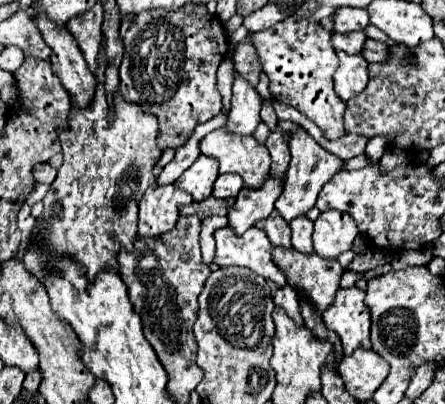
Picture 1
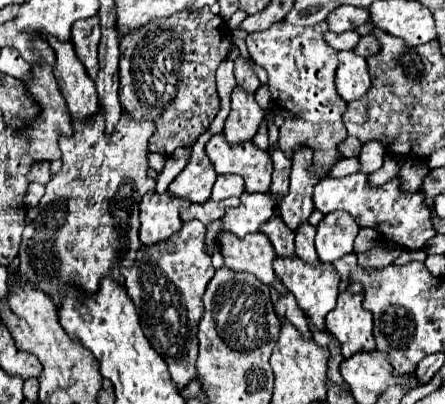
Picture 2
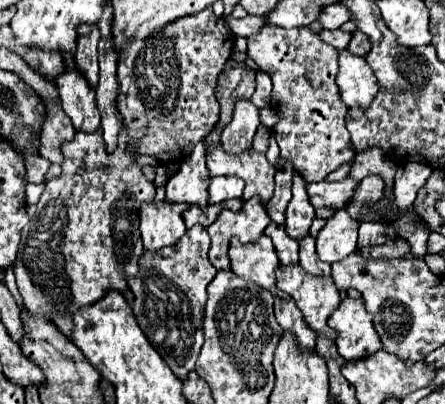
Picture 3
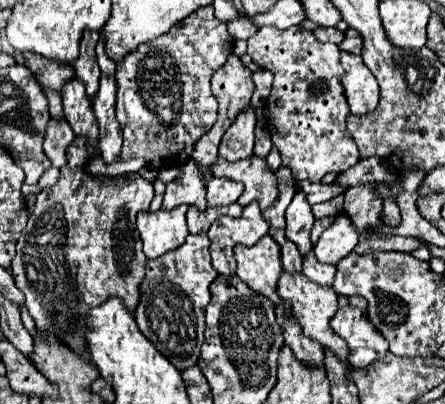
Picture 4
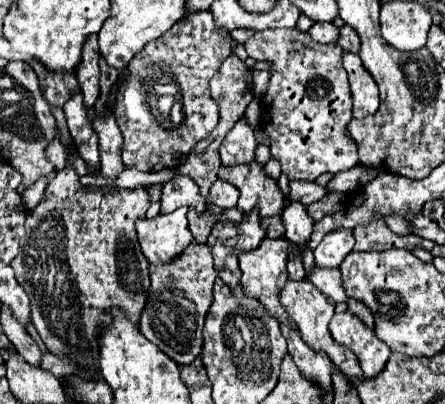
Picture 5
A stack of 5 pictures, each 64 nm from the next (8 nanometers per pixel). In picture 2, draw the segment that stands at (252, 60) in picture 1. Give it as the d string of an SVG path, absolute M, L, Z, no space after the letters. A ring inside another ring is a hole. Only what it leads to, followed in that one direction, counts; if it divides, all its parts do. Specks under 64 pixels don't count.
M242 56L236 60L236 66L234 66L234 78L236 78L236 86L244 88L246 92L256 92L256 88L260 86L258 76L254 74L254 70L246 64L246 60L244 60Z

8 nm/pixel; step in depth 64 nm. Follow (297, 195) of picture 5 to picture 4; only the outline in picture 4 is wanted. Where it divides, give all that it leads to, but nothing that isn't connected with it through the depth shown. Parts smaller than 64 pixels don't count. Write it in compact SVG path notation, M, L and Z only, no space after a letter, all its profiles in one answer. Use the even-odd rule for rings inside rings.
M302 180L302 182L296 182L296 188L302 190L306 194L306 200L310 204L318 204L318 202L326 202L342 192L346 192L346 188L338 186L338 184L320 184L320 182L310 182L310 180Z

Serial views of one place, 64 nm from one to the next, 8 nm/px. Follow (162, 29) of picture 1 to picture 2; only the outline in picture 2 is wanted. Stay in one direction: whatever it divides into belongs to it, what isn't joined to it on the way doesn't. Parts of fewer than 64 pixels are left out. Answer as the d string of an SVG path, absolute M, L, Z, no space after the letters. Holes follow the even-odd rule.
M210 8L200 12L178 12L176 16L154 20L144 28L120 38L120 104L134 120L152 120L156 132L150 136L150 152L172 156L176 148L190 148L210 126L220 110L216 92L216 70L230 54L232 32L226 22L212 14Z

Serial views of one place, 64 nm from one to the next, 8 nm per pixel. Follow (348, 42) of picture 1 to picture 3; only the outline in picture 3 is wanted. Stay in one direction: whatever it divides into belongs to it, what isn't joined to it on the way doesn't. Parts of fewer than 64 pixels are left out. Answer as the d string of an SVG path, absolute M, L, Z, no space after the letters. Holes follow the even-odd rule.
M322 30L320 32L320 38L324 42L328 42L328 44L332 44L338 50L346 48L348 42L350 42L350 34L348 32L342 32L342 30Z

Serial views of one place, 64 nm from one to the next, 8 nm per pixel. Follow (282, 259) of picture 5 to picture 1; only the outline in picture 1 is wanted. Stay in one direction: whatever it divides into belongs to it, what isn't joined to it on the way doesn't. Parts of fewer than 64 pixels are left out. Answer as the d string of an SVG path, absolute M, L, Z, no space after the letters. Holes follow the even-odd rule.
M220 228L214 234L216 240L216 258L220 266L244 266L252 272L272 280L280 270L272 262L272 244L264 230L250 228L244 236L236 236L232 228Z

